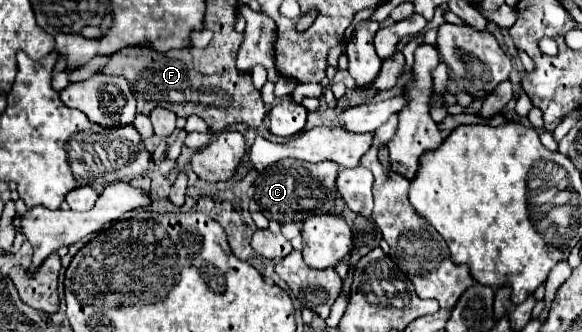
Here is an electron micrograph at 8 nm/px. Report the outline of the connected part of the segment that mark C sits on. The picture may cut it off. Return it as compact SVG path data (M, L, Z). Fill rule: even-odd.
M294 158L280 160L264 170L254 182L254 202L260 206L260 212L268 220L276 220L278 224L306 220L314 214L332 212L336 202L336 176L340 166L336 162L302 162Z

